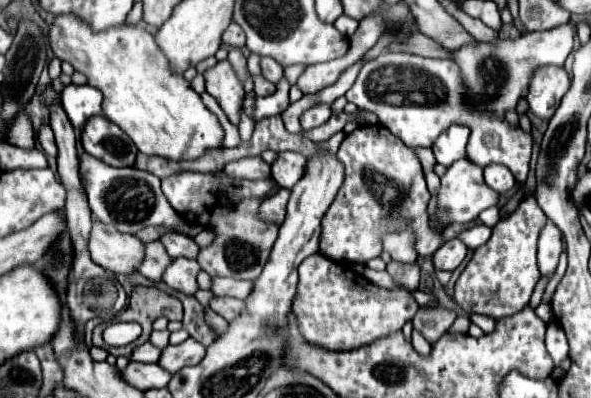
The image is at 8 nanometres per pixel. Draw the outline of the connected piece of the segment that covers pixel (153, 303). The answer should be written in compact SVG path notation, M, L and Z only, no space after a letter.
M134 287L132 295L130 295L130 305L122 313L118 313L112 321L136 321L142 325L142 335L126 347L110 347L102 339L102 331L106 325L98 325L94 329L92 343L96 347L106 349L114 357L122 355L122 357L130 359L132 351L148 341L150 331L152 331L152 323L158 317L168 317L170 321L174 321L174 319L180 321L182 319L182 303L176 297L160 291L158 287Z

